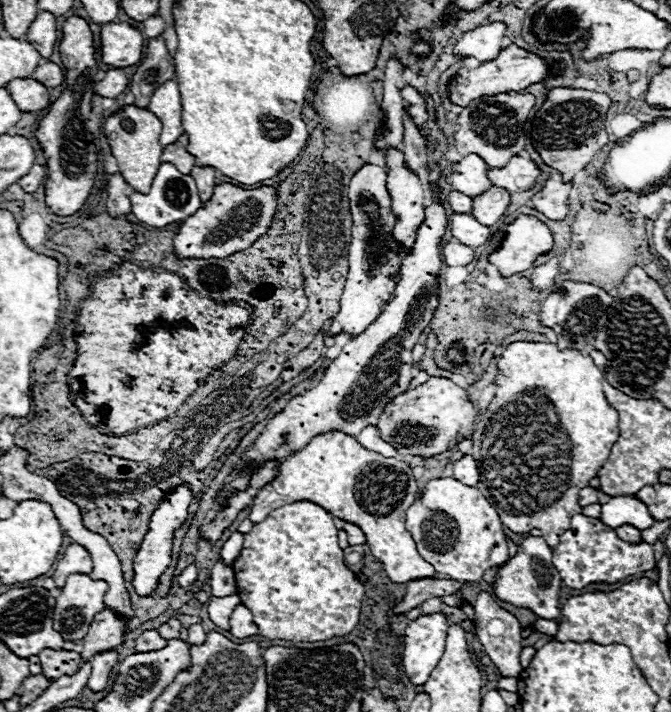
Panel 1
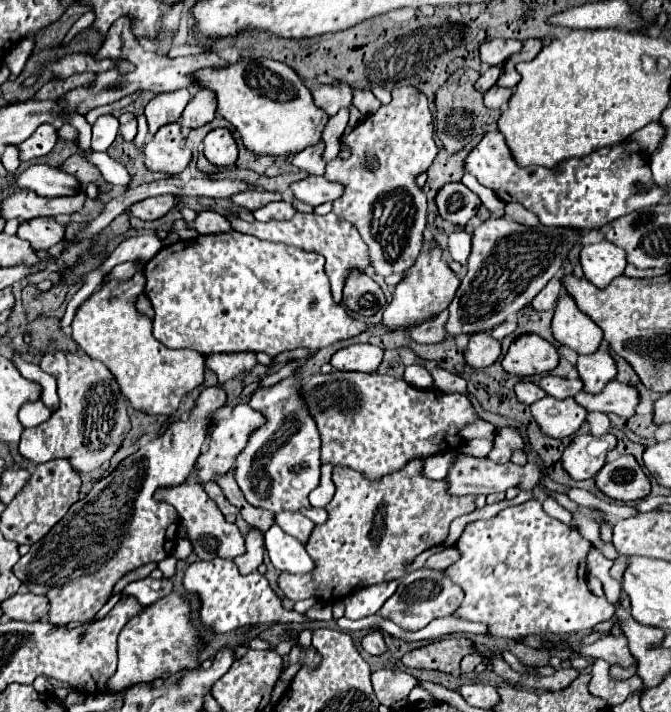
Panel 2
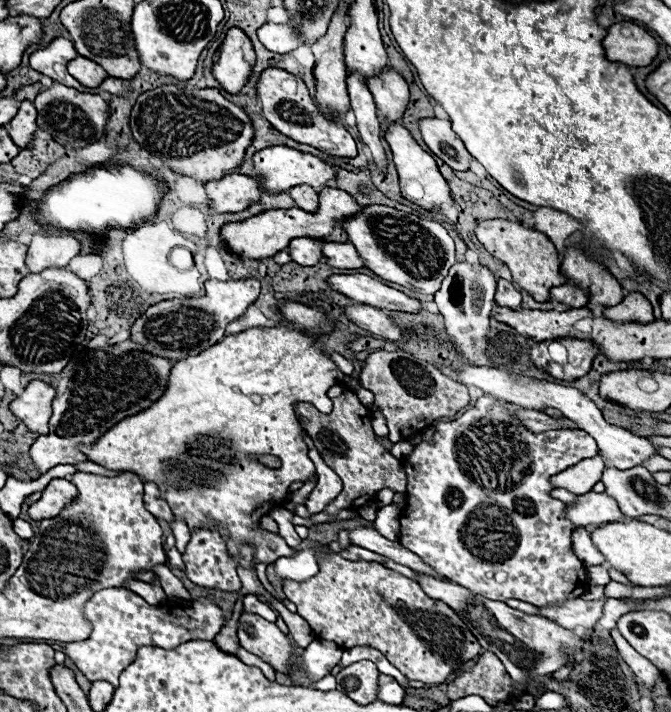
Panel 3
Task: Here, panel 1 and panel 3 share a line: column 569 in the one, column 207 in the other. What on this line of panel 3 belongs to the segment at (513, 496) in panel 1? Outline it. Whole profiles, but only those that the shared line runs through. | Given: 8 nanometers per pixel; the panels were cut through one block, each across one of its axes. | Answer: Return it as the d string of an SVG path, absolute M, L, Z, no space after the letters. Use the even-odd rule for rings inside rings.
M288 302L288 304L280 306L280 310L282 310L282 314L284 314L284 318L286 318L284 326L276 326L276 328L250 328L250 330L240 332L240 334L236 334L236 336L226 336L222 342L214 344L212 348L206 348L206 350L200 352L198 356L188 356L186 360L176 362L176 364L172 366L172 370L170 370L168 386L166 386L164 394L162 394L156 402L152 402L148 408L144 408L144 410L138 412L138 414L126 416L126 418L120 420L116 426L108 428L96 442L92 442L92 444L78 444L78 450L80 450L82 454L86 454L92 462L104 466L106 470L118 470L118 472L120 472L120 470L130 470L130 472L136 472L138 476L142 476L144 482L154 482L154 484L158 486L160 494L164 496L164 500L168 502L168 506L172 508L174 516L182 518L182 520L186 522L186 526L188 526L190 532L194 532L194 530L198 530L198 528L210 528L210 524L216 524L216 532L220 532L220 536L226 540L230 556L238 558L238 556L240 556L240 548L246 546L246 544L254 550L252 562L250 562L248 566L238 566L238 568L236 568L236 570L238 570L238 576L240 576L240 582L242 582L242 588L240 588L240 592L238 592L240 597L234 604L232 618L226 622L226 626L224 626L224 628L218 632L218 636L214 638L216 646L218 646L220 650L228 652L228 654L236 654L238 648L240 648L237 629L238 618L240 618L240 614L243 612L241 609L243 608L242 601L244 596L246 596L246 594L258 594L258 596L266 596L268 600L272 598L272 596L264 590L264 586L260 584L260 580L258 580L258 576L256 576L256 566L258 566L260 562L272 564L274 560L278 560L278 558L282 556L294 556L297 552L293 548L290 548L278 534L272 534L272 532L268 532L268 530L264 530L264 528L260 526L260 518L262 518L262 516L270 514L272 508L276 508L276 506L280 506L280 504L286 502L286 498L288 498L288 494L290 494L288 488L290 488L292 482L306 482L308 476L314 474L314 464L312 464L312 460L308 458L308 448L306 448L302 436L303 429L295 415L294 406L292 410L292 404L298 402L298 400L308 400L308 402L312 402L320 412L328 414L332 411L332 401L326 396L326 392L328 392L330 386L334 386L336 382L342 382L342 378L344 378L344 374L338 370L338 366L336 366L328 356L324 356L320 350L316 350L316 348L314 348L314 338L308 336L308 332L328 332L328 330L332 328L332 324L326 320L324 312L322 312L320 308L310 308L310 306L296 304L296 302ZM202 454L222 454L222 458L212 460L212 458L208 458L208 456L202 458ZM266 454L268 454L268 456L278 456L278 458L282 460L282 466L280 466L280 468L268 468L268 466L264 466L262 462L258 462L258 460L252 458L252 456L266 456Z

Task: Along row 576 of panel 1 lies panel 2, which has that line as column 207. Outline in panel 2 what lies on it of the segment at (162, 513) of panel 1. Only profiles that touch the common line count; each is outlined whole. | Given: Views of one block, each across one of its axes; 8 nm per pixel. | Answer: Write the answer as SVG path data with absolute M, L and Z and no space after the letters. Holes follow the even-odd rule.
M216 128L204 138L204 156L216 166L230 166L238 158L238 146L228 128Z

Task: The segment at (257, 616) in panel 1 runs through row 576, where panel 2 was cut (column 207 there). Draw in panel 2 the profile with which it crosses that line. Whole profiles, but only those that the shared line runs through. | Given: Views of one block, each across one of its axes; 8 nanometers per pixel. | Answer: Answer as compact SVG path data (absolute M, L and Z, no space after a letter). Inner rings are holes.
M240 232L198 236L194 240L180 240L172 246L164 246L144 266L148 280L146 296L156 312L154 338L166 348L190 348L204 358L216 352L266 352L276 356L296 348L320 350L350 340L370 328L382 328L382 324L354 320L344 306L332 300L324 262L326 258L316 252L282 242L264 242Z

